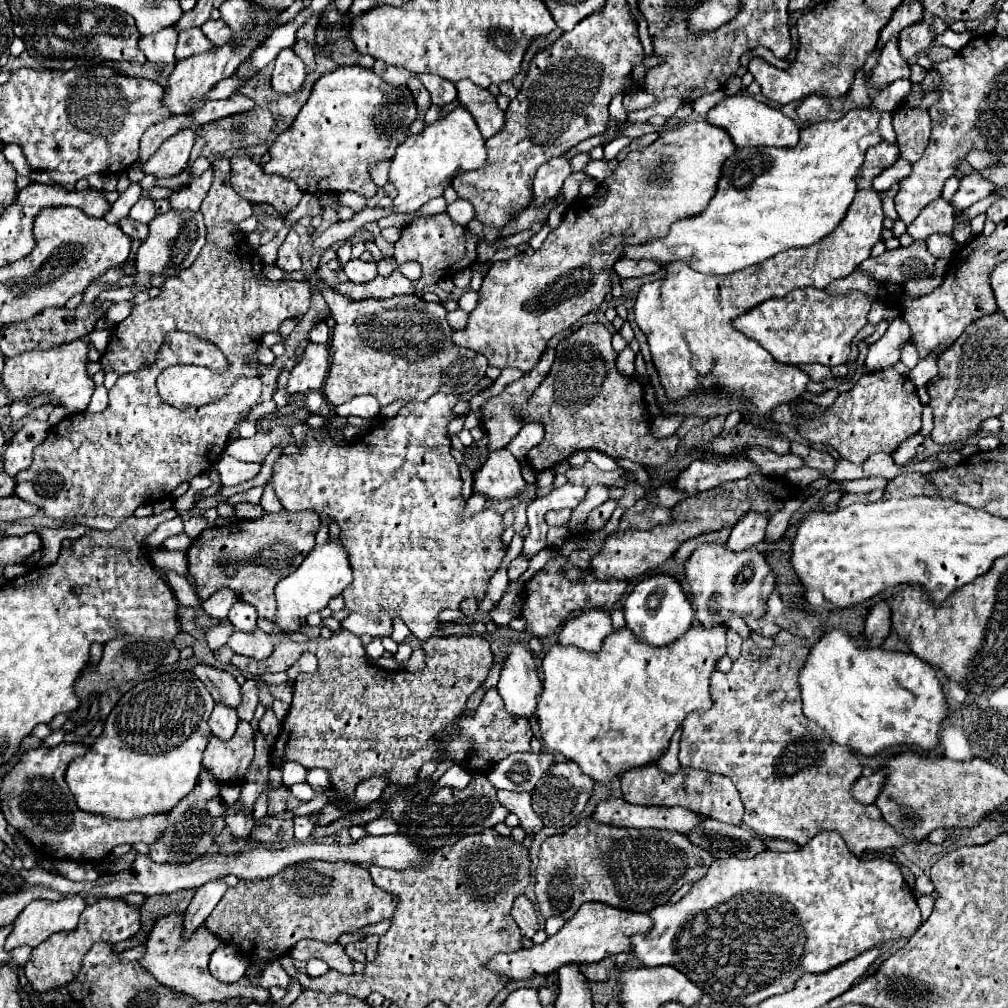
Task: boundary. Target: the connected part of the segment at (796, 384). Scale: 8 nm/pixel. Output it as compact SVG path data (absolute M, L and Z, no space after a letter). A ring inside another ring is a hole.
M881 141L877 147L871 147L867 151L865 163L857 175L857 195L847 211L847 217L837 225L837 229L827 235L823 241L817 245L811 245L809 249L789 249L785 253L779 253L771 257L769 261L763 261L761 265L755 265L745 271L745 277L741 273L733 273L729 277L713 277L713 275L703 275L693 271L687 263L675 261L673 265L665 267L665 277L657 279L653 283L645 283L639 289L639 295L635 299L635 321L641 327L641 331L647 335L649 351L653 365L659 373L659 381L669 397L669 401L679 401L683 397L689 397L697 389L709 389L719 397L739 397L749 401L749 409L741 411L743 421L751 423L753 427L763 427L765 423L773 423L773 411L783 405L799 399L807 391L809 377L799 369L791 365L779 365L769 357L769 353L757 343L739 333L733 327L733 319L737 315L747 313L749 309L757 307L759 303L775 297L785 297L793 289L805 289L805 287L815 287L815 289L825 289L831 281L843 279L851 275L869 255L871 249L877 241L881 241L881 231L883 231L883 207L881 207L881 197L879 193L871 187L871 181L887 167L891 167L899 159L899 147L891 145L887 141Z

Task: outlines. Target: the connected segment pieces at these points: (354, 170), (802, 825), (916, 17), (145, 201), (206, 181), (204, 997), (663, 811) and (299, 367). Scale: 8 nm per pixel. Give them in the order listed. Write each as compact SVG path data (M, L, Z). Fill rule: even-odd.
M359 65L337 67L315 83L293 127L269 147L271 161L263 169L295 181L303 193L355 191L363 197L373 197L379 187L371 181L367 167L389 161L395 155L397 145L407 139L407 129L415 117L417 107L407 87L385 83L373 69Z
M745 639L733 669L729 673L715 671L711 675L713 707L707 713L691 713L683 721L683 735L679 743L681 767L705 769L729 777L745 805L743 823L757 835L805 845L817 833L837 831L853 855L909 843L905 837L895 833L887 821L883 821L881 811L875 805L861 805L853 799L851 787L863 771L859 759L843 745L829 741L829 735L819 725L813 725L813 721L803 717L797 673L801 671L801 665L805 665L805 657L809 657L807 647L775 645L773 649L759 649L753 639Z
M919 1L909 3L909 5L903 3L901 7L897 7L897 11L895 11L893 17L891 17L891 21L889 21L889 23L883 27L883 31L881 31L877 51L881 51L889 39L897 37L903 29L907 29L907 27L919 23L921 19L923 19L923 7L921 7Z
M141 197L141 199L133 205L129 217L131 217L133 221L139 221L139 223L149 223L149 221L157 215L153 203L155 203L155 201L153 201L151 197Z
M205 171L201 177L197 177L187 189L179 191L179 193L173 193L169 197L169 205L171 209L175 209L177 213L183 213L183 211L199 211L201 209L201 203L211 187L211 181L213 181L213 171Z
M171 913L167 917L159 919L155 923L155 927L151 929L151 935L147 939L147 953L143 955L141 963L149 973L153 973L153 977L157 981L161 981L165 987L173 989L175 993L185 993L201 1003L227 1001L227 999L247 999L247 1001L259 1001L259 1005L263 1005L265 1001L269 1001L269 991L263 987L251 985L251 981L249 981L249 977L261 975L261 971L257 971L253 965L249 965L245 971L245 977L233 985L221 983L209 973L209 969L207 969L209 957L221 945L221 941L207 927L197 929L189 941L181 939L181 931L183 931L183 913L181 915Z
M625 799L601 801L593 817L617 827L653 827L679 833L689 833L705 819L701 813L693 813L683 807L641 807L627 803Z
M309 343L305 349L303 359L291 369L289 383L283 389L273 393L273 401L277 409L287 405L289 395L293 393L307 393L311 389L321 389L327 369L329 369L329 345L315 345Z

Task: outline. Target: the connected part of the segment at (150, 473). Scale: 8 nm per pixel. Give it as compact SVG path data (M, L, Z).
M181 331L167 333L161 349L157 351L157 359L151 365L141 367L141 371L129 375L125 373L117 379L117 383L109 391L109 407L103 413L85 411L67 415L57 427L49 431L47 439L35 449L33 465L19 473L17 497L41 507L49 519L63 523L75 521L81 525L89 525L93 529L111 531L123 519L133 517L139 505L153 505L161 501L161 497L167 497L179 483L191 481L195 475L207 473L221 457L229 441L229 433L237 425L239 417L243 413L246 415L249 407L255 407L259 403L261 381L259 377L253 379L241 377L235 381L231 391L217 403L203 407L189 407L181 411L161 401L155 387L159 373L171 365L203 365L217 373L223 373L227 369L227 359L211 341Z

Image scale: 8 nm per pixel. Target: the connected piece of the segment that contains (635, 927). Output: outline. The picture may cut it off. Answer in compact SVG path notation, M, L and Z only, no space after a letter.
M585 903L579 913L565 923L565 927L549 937L541 945L533 945L531 949L521 949L515 953L499 953L489 961L489 969L495 973L507 975L509 979L529 979L535 975L549 975L567 963L595 963L609 955L629 953L631 937L645 935L653 927L653 919L649 913L633 913L625 909L613 909L605 903Z

